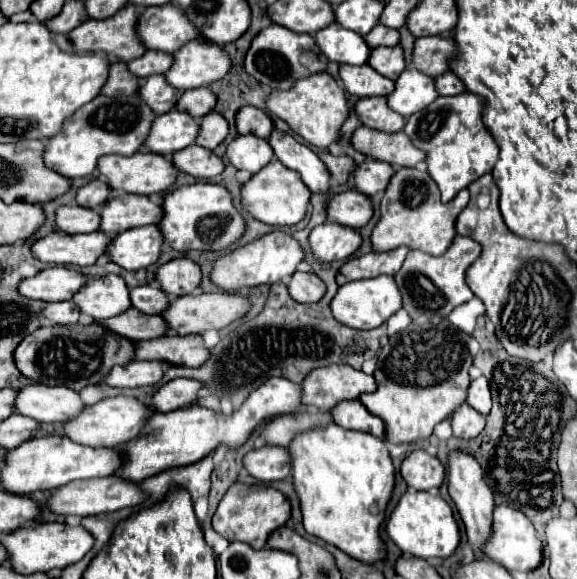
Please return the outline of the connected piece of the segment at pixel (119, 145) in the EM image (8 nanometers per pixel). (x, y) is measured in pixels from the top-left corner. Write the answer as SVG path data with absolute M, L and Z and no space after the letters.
M100 94L96 100L82 106L70 120L66 120L64 130L60 134L48 140L44 162L48 168L68 178L88 178L96 172L100 156L132 156L134 152L138 152L150 132L152 122L154 112L138 94L124 98L108 98Z

